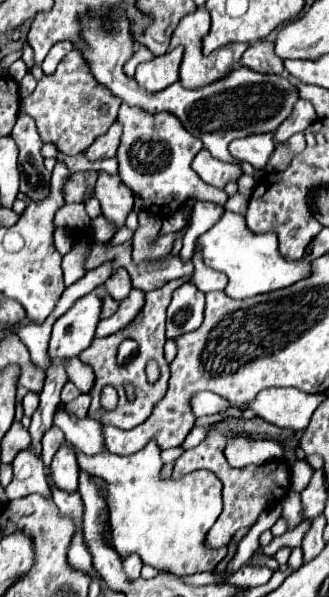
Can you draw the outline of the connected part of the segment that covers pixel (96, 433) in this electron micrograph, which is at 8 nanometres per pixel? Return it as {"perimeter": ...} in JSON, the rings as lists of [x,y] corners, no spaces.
{"perimeter":[[[60,404],[54,414],[54,426],[58,426],[66,442],[78,448],[80,452],[92,456],[98,452],[104,452],[104,436],[102,436],[102,424],[92,418],[76,418],[66,412],[66,406]]]}

